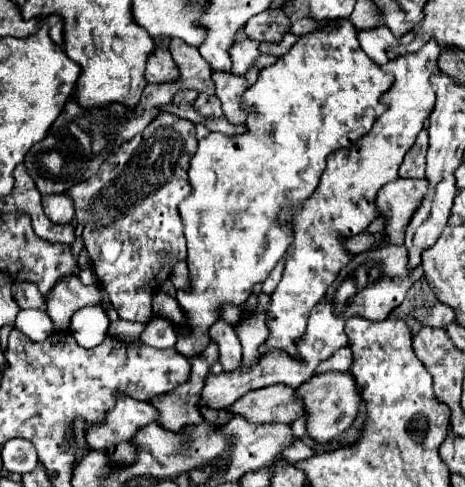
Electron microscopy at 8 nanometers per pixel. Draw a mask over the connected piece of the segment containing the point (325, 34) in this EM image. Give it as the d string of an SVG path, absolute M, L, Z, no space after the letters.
M341 19L341 21L321 21L321 27L311 31L311 33L305 33L305 35L299 35L295 45L281 57L277 57L275 65L269 65L265 69L261 69L259 73L259 79L255 81L255 85L251 85L247 91L245 91L245 97L241 101L245 101L245 105L255 105L257 113L249 115L245 125L247 127L247 133L241 133L241 135L233 135L233 137L219 137L219 135L211 135L201 139L199 141L199 149L197 153L193 155L191 159L191 165L189 165L189 185L191 185L191 193L189 197L185 197L179 205L179 213L181 213L181 221L183 221L183 227L185 227L185 237L187 237L187 249L189 249L189 255L187 255L187 265L189 265L189 271L191 271L191 293L185 293L185 291L177 291L177 301L179 305L183 307L185 315L187 315L187 325L191 327L191 333L187 337L179 337L175 349L179 349L185 357L191 357L193 353L199 353L201 351L201 345L205 345L205 341L209 341L209 327L219 319L219 305L221 303L235 303L235 305L243 305L245 299L251 295L253 291L253 285L255 283L263 283L269 273L273 271L273 267L279 263L279 259L285 255L285 249L291 245L293 241L293 233L291 233L291 227L287 223L279 223L277 217L281 213L281 209L287 207L287 203L293 203L293 211L301 209L303 203L309 199L309 195L315 191L317 187L317 181L325 169L325 159L327 155L335 153L337 149L341 147L353 147L361 137L365 137L375 121L387 111L387 105L383 105L379 101L379 97L389 89L389 85L393 83L393 75L385 73L373 59L369 59L365 55L365 51L361 49L359 41L357 41L357 29L353 27L353 23L349 19Z

